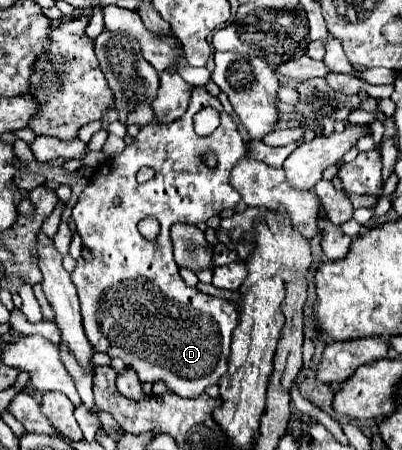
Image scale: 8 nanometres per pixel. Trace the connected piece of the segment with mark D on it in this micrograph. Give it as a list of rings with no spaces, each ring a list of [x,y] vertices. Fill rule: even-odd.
[[[194,87],[186,113],[178,121],[166,125],[142,127],[134,141],[126,145],[126,149],[120,155],[104,161],[92,173],[90,183],[84,187],[84,191],[78,197],[78,203],[72,209],[76,233],[82,237],[84,247],[88,247],[94,255],[92,261],[78,259],[78,265],[72,271],[72,281],[78,289],[84,331],[88,341],[96,351],[104,351],[110,357],[120,357],[128,367],[134,367],[140,381],[162,381],[172,393],[186,399],[200,397],[206,387],[216,385],[220,377],[226,373],[232,331],[240,321],[240,311],[234,301],[210,297],[198,289],[188,287],[182,281],[178,265],[172,257],[170,227],[178,221],[198,225],[200,221],[208,221],[210,217],[220,215],[224,209],[234,209],[242,201],[242,197],[230,185],[230,167],[234,167],[246,153],[248,147],[242,141],[232,117],[222,109],[220,101],[212,97],[204,87]],[[204,107],[214,107],[220,113],[220,127],[208,137],[196,135],[192,121],[194,115]],[[208,149],[218,155],[218,165],[214,169],[206,167],[200,161],[200,157]],[[144,165],[152,167],[156,175],[146,183],[138,183],[136,173]],[[114,197],[122,199],[120,207],[114,205]],[[144,217],[154,217],[160,223],[158,241],[146,241],[138,233],[136,225]]]

